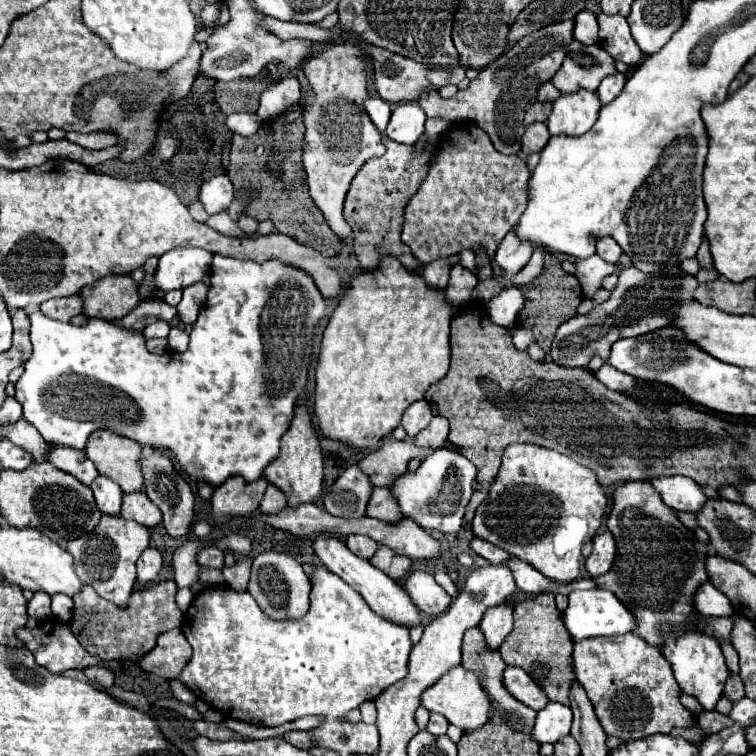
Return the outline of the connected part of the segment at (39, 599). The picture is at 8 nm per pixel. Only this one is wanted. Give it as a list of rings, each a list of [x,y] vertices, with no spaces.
[[[37,591],[33,595],[33,599],[29,601],[29,617],[37,619],[37,621],[43,621],[43,619],[51,619],[51,597],[45,593],[45,591]]]

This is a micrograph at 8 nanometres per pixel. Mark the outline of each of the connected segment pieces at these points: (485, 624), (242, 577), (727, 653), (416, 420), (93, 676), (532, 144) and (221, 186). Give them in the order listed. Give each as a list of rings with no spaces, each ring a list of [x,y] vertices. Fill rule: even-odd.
[[[505,601],[497,607],[487,609],[481,623],[479,623],[479,629],[485,633],[489,647],[497,649],[513,629],[513,607],[511,607],[511,603]]]
[[[239,557],[233,567],[223,567],[223,577],[229,587],[235,591],[243,591],[249,585],[249,571],[251,571],[251,557]]]
[[[723,641],[721,642],[721,649],[723,651],[724,657],[726,659],[726,665],[729,667],[729,670],[737,675],[740,673],[739,668],[739,657],[734,649],[733,645],[730,642]]]
[[[421,399],[421,401],[413,403],[413,405],[403,413],[401,425],[405,427],[405,431],[407,431],[409,437],[415,437],[419,431],[423,431],[423,429],[431,423],[431,417],[433,417],[431,405],[429,405],[425,399]]]
[[[91,665],[91,667],[87,667],[87,669],[83,669],[83,673],[87,675],[87,679],[91,681],[91,683],[95,683],[95,685],[101,685],[101,687],[105,687],[105,689],[109,689],[111,685],[113,685],[113,671],[111,669],[107,669],[107,667],[103,667],[103,665]]]
[[[533,123],[525,129],[525,135],[523,135],[523,153],[531,155],[531,153],[539,153],[547,141],[549,141],[549,131],[547,131],[547,125],[545,123]]]
[[[227,175],[207,179],[199,189],[199,201],[209,215],[227,210],[234,198],[234,187]]]

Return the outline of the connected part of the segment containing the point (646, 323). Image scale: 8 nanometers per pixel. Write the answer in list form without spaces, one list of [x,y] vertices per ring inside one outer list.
[[[625,267],[619,271],[617,287],[611,291],[611,297],[605,303],[593,307],[587,315],[577,315],[559,325],[549,355],[555,363],[563,367],[587,367],[587,363],[595,355],[607,359],[609,349],[617,339],[639,337],[667,327],[667,313],[677,303],[693,301],[695,289],[697,281],[693,279],[693,275],[683,273],[681,267],[663,269],[659,273],[643,273],[635,267]]]

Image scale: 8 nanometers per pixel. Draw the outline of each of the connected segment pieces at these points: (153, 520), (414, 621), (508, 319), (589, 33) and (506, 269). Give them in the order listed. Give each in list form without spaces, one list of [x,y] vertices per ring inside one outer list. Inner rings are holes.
[[[135,491],[135,493],[123,495],[121,517],[133,519],[145,527],[155,527],[161,521],[161,511],[155,503],[151,503],[145,491]]]
[[[317,535],[317,539],[313,541],[313,549],[315,549],[315,555],[321,559],[321,563],[333,571],[335,575],[339,575],[345,583],[349,583],[355,591],[359,591],[363,595],[363,599],[373,607],[373,611],[389,621],[395,621],[399,625],[405,625],[405,627],[415,627],[421,623],[419,619],[419,609],[411,603],[409,595],[403,591],[403,587],[393,581],[389,575],[385,575],[383,571],[379,571],[377,567],[373,567],[367,559],[361,559],[357,555],[353,555],[345,541],[341,537],[335,537],[335,535]]]
[[[511,285],[511,287],[505,287],[499,297],[491,299],[485,305],[485,311],[487,311],[487,317],[491,323],[495,323],[499,327],[513,327],[523,303],[525,303],[525,299],[523,299],[521,289]]]
[[[581,11],[579,15],[575,15],[575,29],[573,29],[573,37],[581,43],[597,43],[597,17],[591,11]]]
[[[511,229],[511,233],[505,235],[503,243],[499,245],[499,251],[495,255],[495,261],[501,265],[503,275],[497,277],[499,281],[509,281],[513,279],[531,259],[533,255],[533,245],[529,241],[521,241],[515,233],[515,229]]]

